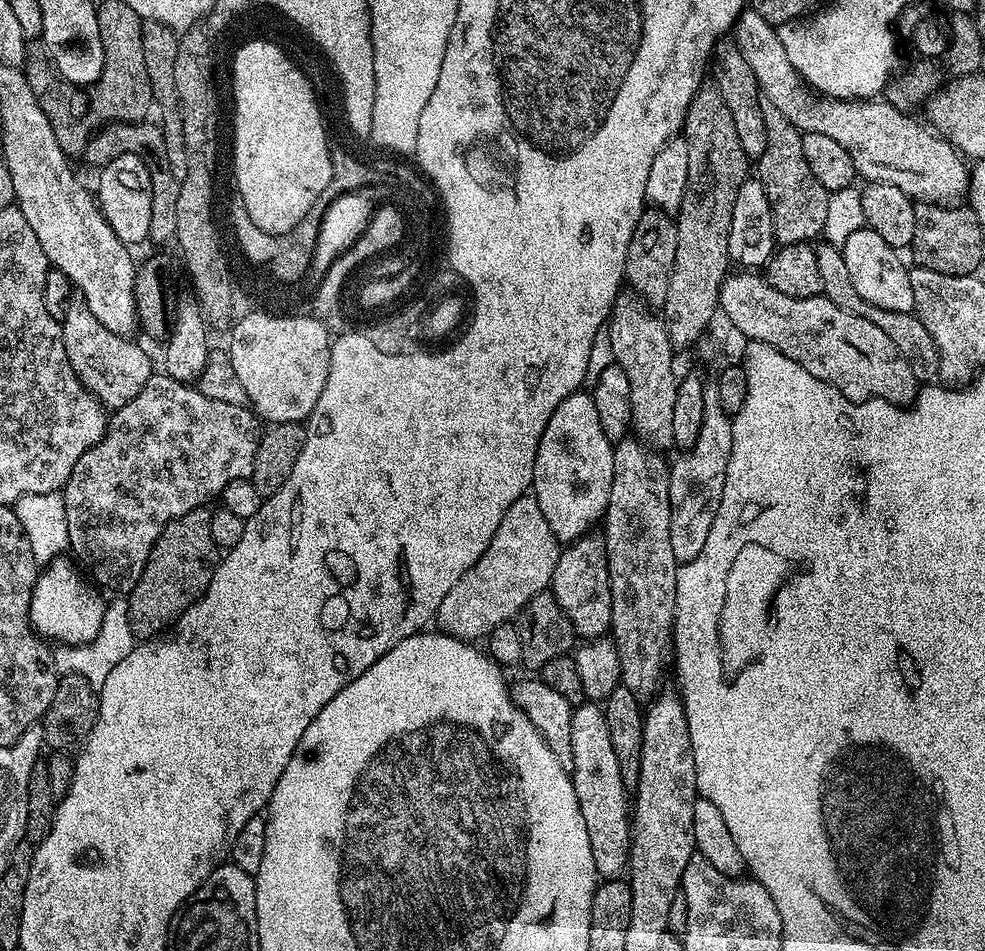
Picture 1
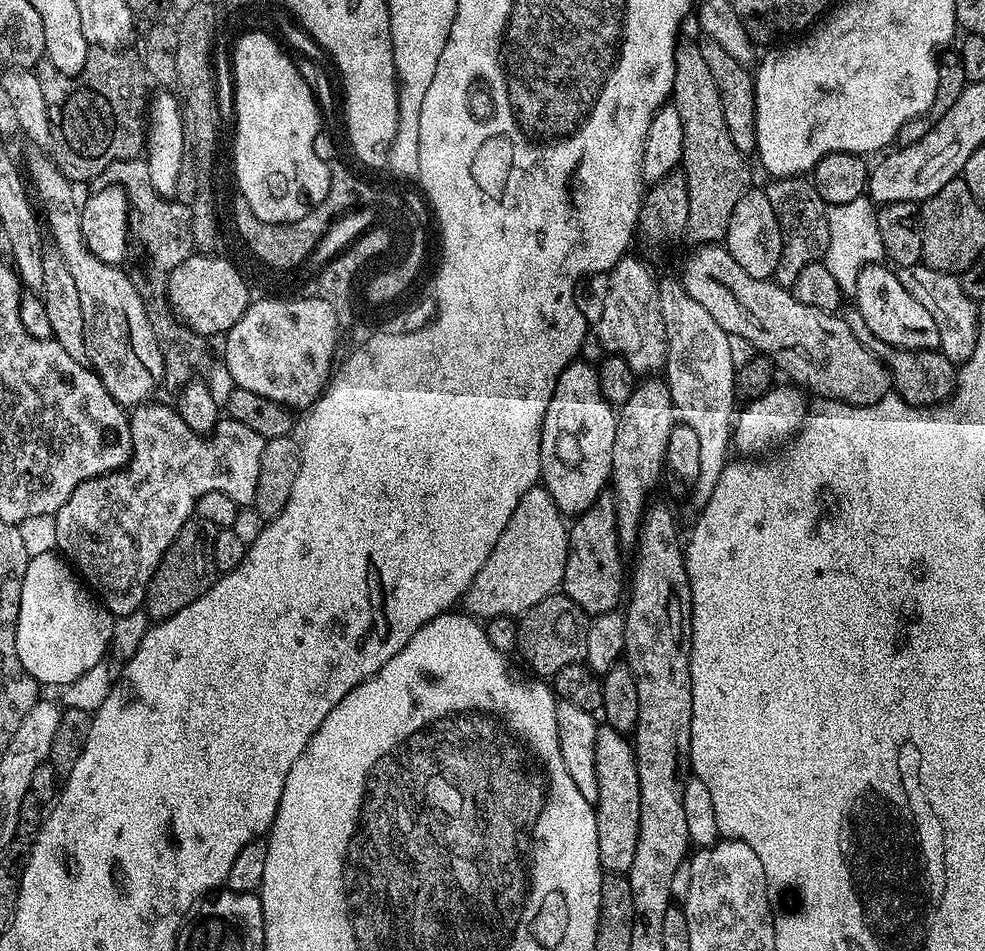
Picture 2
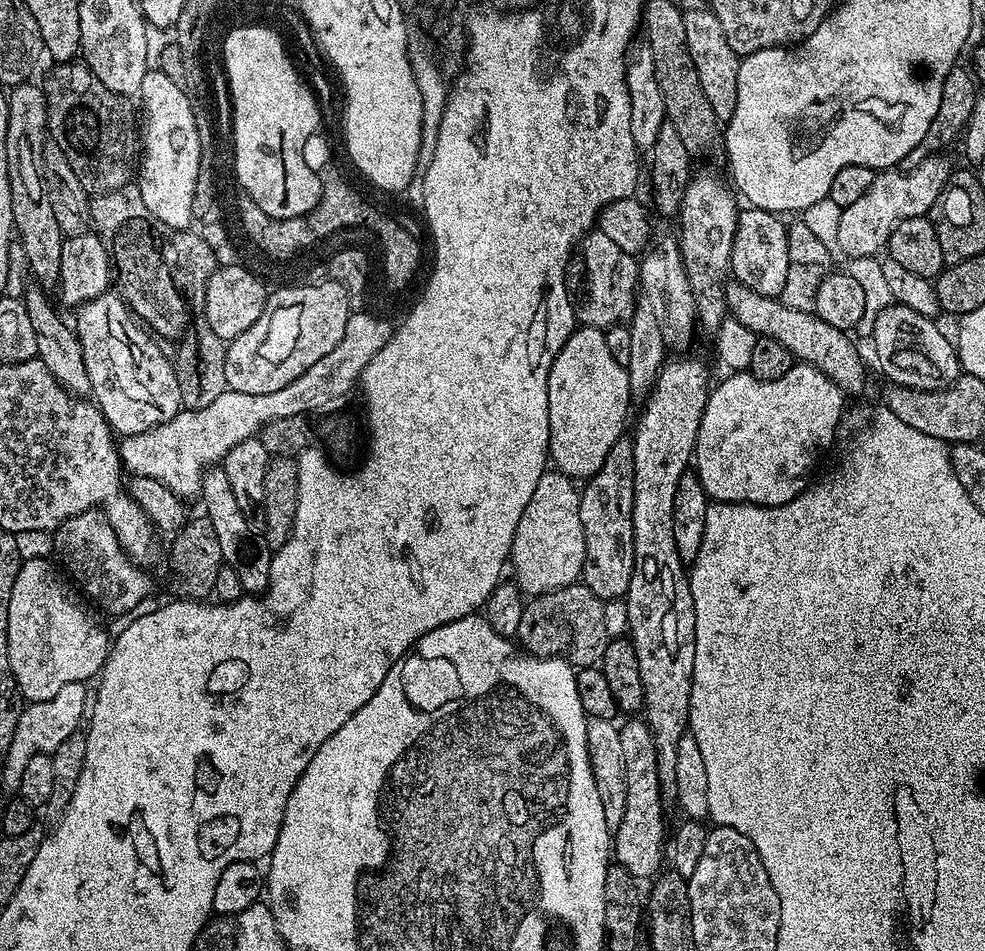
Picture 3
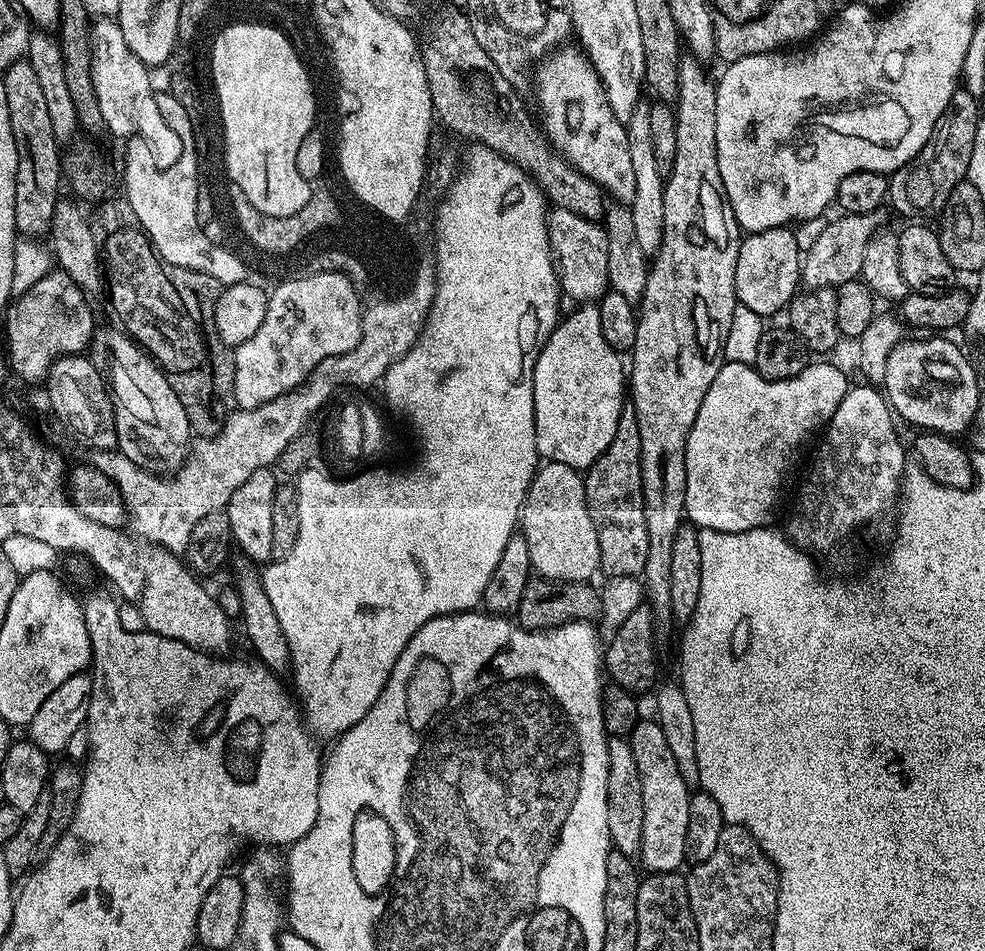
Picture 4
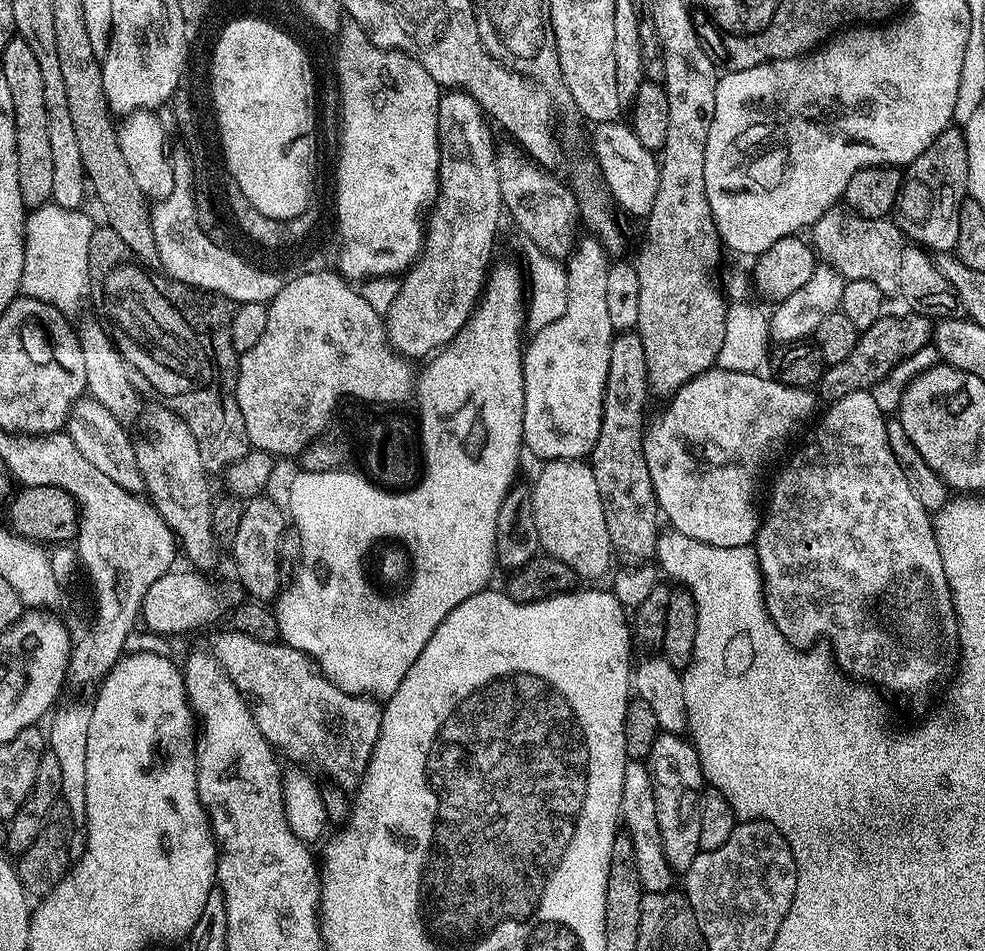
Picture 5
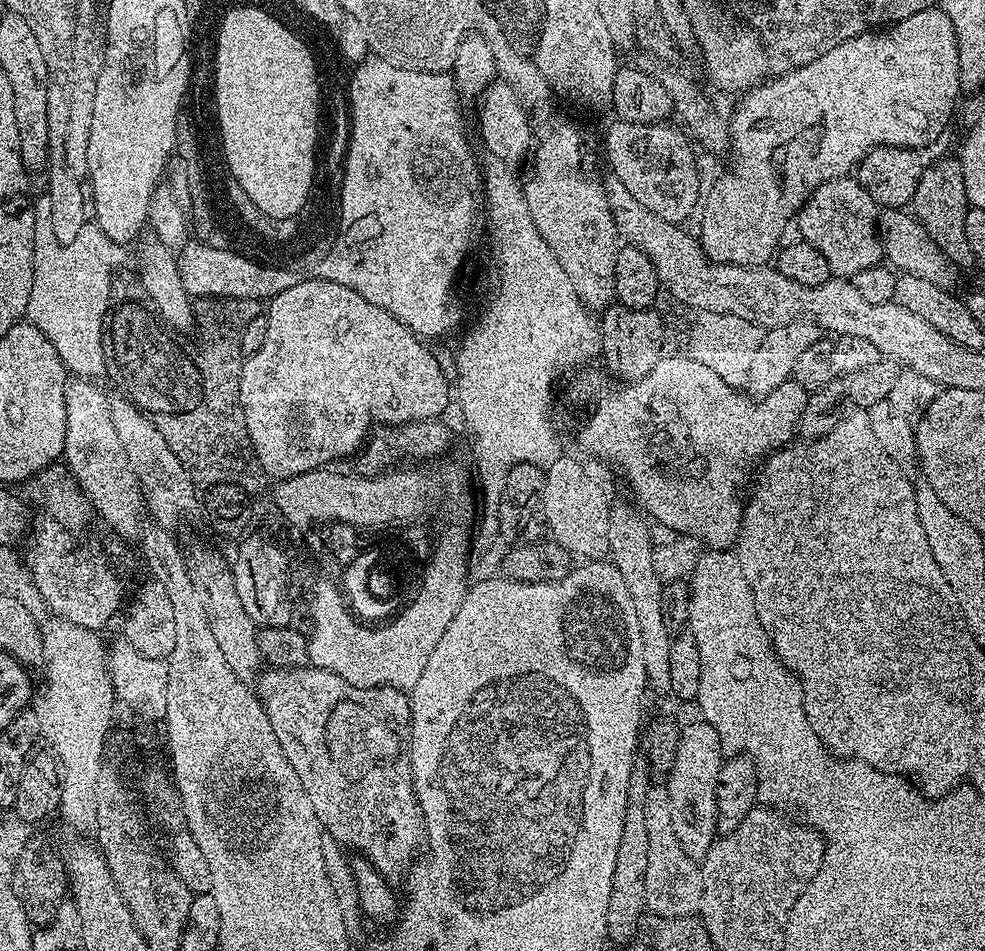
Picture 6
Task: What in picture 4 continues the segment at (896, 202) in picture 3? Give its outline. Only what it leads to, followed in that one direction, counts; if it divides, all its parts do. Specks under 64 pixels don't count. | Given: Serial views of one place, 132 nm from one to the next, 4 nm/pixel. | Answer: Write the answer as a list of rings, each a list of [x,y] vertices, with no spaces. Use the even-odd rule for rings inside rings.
[[[840,214],[837,220],[832,220],[820,233],[816,236],[816,241],[812,245],[807,245],[806,251],[802,256],[800,265],[800,279],[803,287],[808,290],[818,288],[834,288],[837,289],[841,284],[850,282],[860,276],[862,270],[862,258],[866,254],[866,246],[871,242],[873,236],[877,235],[878,229],[881,227],[879,215],[869,214],[867,216],[849,216]]]

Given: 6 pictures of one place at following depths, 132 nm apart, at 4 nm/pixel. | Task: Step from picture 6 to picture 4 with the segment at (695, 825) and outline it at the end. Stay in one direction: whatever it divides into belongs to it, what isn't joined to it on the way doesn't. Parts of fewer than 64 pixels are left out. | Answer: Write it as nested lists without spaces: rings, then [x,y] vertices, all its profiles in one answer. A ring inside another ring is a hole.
[[[641,718],[630,737],[634,762],[638,762],[638,778],[642,778],[642,838],[639,863],[648,867],[649,873],[674,872],[685,863],[686,826],[690,815],[690,785],[678,771],[666,738],[655,719]]]

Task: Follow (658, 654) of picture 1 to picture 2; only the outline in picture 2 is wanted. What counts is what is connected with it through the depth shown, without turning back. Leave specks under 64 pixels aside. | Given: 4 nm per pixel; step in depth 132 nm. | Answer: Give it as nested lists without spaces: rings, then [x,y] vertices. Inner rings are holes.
[[[660,378],[641,379],[632,389],[630,398],[619,405],[610,480],[614,485],[616,525],[621,545],[635,545],[639,541],[644,513],[648,511],[653,499],[652,491],[659,486],[660,480],[662,484],[662,477],[665,475],[666,446],[670,442],[670,430],[677,422],[676,405],[672,402],[667,383]]]

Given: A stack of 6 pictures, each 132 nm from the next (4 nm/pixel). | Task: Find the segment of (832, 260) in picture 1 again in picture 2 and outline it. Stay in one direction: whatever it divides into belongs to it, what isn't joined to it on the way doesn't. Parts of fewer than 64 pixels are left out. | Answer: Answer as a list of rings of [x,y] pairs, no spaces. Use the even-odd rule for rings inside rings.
[[[854,306],[843,309],[842,315],[846,326],[876,356],[884,361],[890,377],[891,387],[895,395],[900,396],[908,404],[917,406],[936,406],[941,402],[947,401],[951,397],[956,387],[956,377],[958,375],[957,365],[947,360],[944,353],[939,350],[929,350],[926,352],[910,352],[906,348],[896,348],[892,344],[882,342],[866,326],[866,318]]]

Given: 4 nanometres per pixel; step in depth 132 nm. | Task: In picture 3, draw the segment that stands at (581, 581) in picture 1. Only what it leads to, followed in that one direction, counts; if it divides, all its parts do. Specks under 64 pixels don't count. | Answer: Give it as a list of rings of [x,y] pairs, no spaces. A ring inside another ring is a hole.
[[[621,438],[610,446],[610,454],[606,454],[606,462],[594,475],[588,477],[580,493],[580,517],[582,518],[582,534],[586,538],[586,558],[582,582],[598,598],[618,600],[627,597],[630,586],[630,574],[634,574],[634,446],[632,440]]]

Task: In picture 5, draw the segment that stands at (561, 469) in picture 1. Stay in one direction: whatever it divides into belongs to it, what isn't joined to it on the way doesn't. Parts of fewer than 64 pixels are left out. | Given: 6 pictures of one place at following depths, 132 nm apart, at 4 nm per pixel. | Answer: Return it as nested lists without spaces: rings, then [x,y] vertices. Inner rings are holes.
[[[585,235],[585,240],[575,245],[574,251],[567,257],[568,269],[568,305],[566,314],[558,318],[558,322],[550,322],[545,328],[535,333],[536,338],[524,349],[524,413],[522,414],[522,434],[524,435],[524,448],[532,451],[534,455],[541,456],[541,461],[549,460],[584,460],[591,457],[594,446],[598,442],[598,434],[602,430],[602,402],[606,390],[606,374],[610,370],[610,346],[614,329],[610,326],[610,302],[606,298],[606,274],[610,263],[604,248],[595,236]]]

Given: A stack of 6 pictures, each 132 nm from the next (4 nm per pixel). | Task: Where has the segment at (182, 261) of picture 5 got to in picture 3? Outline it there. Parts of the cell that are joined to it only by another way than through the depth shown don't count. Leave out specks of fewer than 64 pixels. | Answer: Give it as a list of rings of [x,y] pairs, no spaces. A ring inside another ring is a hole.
[[[150,70],[142,78],[139,99],[144,99],[142,112],[142,159],[138,164],[138,183],[142,202],[154,218],[158,218],[167,228],[184,230],[193,223],[191,202],[194,200],[195,183],[198,181],[200,142],[195,120],[188,112],[187,100],[181,95],[176,83],[159,70]]]

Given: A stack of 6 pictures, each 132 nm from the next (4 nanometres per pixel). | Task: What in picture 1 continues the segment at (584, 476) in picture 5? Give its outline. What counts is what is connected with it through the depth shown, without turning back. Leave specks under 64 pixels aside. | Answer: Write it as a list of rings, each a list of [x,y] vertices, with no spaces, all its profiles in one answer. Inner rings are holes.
[[[526,494],[506,510],[490,546],[454,582],[450,594],[442,598],[442,606],[436,611],[435,627],[459,640],[483,641],[499,624],[507,624],[525,604],[551,585],[554,566],[562,551],[561,541],[556,539],[550,522],[542,518],[536,497]]]

